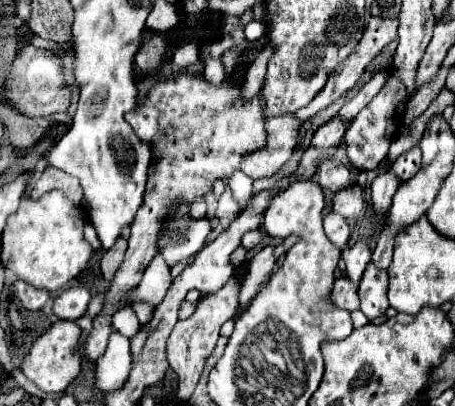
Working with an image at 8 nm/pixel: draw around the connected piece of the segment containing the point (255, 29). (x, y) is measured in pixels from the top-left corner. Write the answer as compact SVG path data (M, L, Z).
M254 21L254 23L250 23L250 25L244 29L246 39L248 39L248 41L256 41L256 39L260 39L260 37L264 35L264 29L266 29L266 27L262 27L262 21Z

